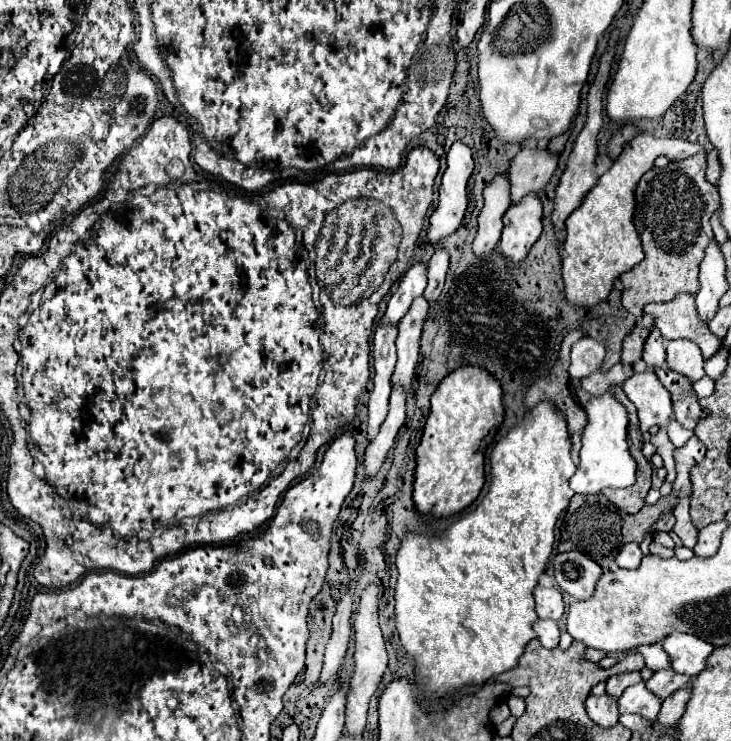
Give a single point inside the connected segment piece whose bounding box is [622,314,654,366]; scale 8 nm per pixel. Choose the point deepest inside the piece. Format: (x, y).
(632, 352)

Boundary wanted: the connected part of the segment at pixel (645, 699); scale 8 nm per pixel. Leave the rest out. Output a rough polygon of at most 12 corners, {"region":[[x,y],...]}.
{"region":[[642,682],[624,690],[618,712],[656,722],[662,700]]}

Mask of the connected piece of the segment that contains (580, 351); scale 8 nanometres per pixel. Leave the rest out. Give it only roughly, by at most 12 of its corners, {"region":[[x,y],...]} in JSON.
{"region":[[582,336],[572,344],[570,376],[584,378],[604,360],[604,346]]}

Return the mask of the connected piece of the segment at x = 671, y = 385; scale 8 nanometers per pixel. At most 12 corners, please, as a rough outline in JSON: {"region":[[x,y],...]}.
{"region":[[666,366],[654,372],[672,396],[678,422],[700,420],[702,408],[684,376]]}

